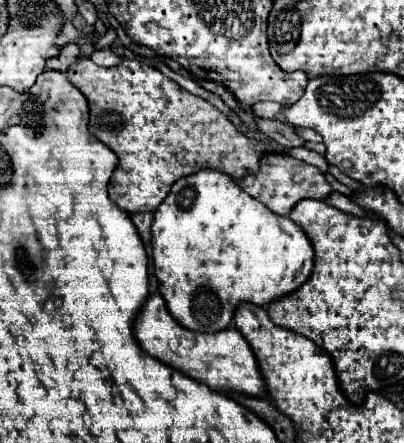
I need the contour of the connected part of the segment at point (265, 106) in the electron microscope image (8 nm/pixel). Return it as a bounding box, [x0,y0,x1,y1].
[253,101,281,119]

